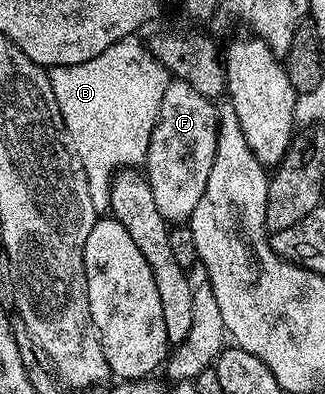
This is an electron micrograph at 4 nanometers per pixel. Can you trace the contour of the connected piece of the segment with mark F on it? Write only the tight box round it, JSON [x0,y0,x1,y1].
[144,79,218,222]

